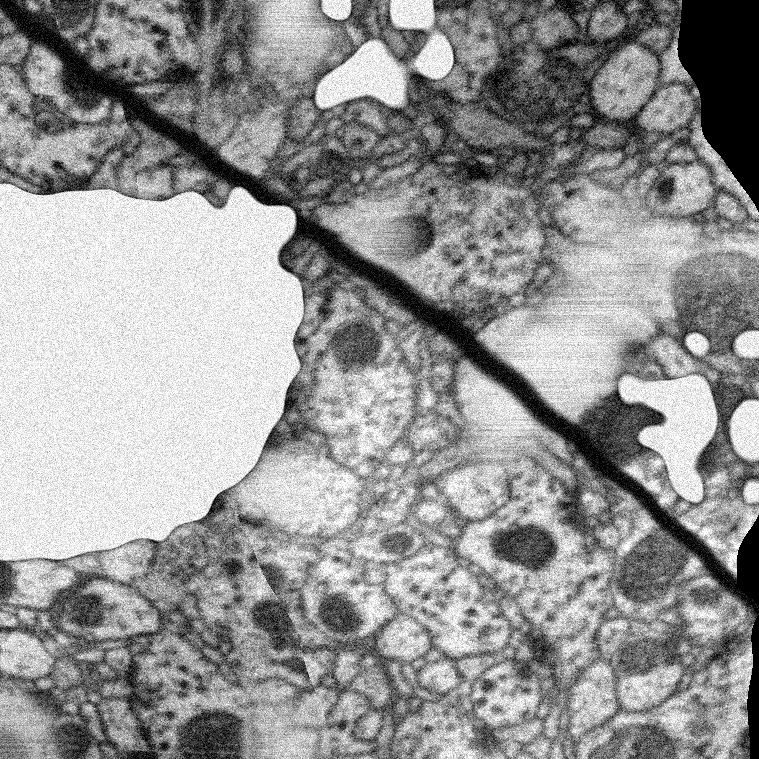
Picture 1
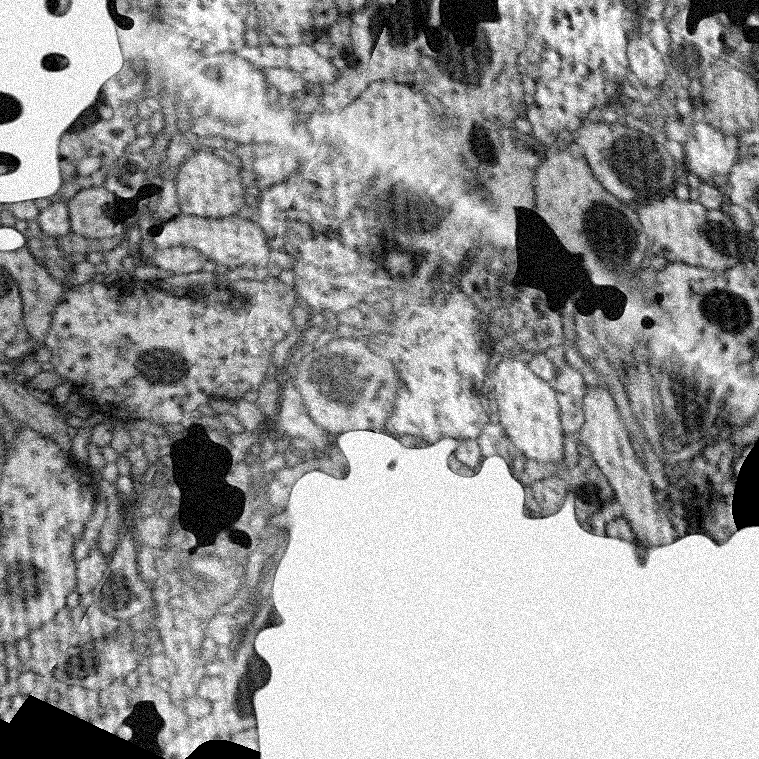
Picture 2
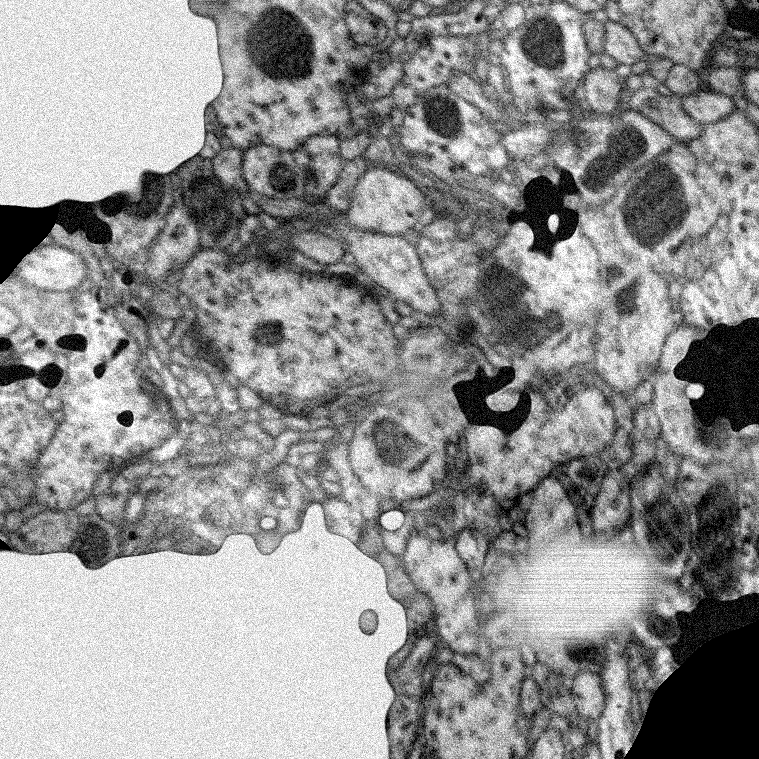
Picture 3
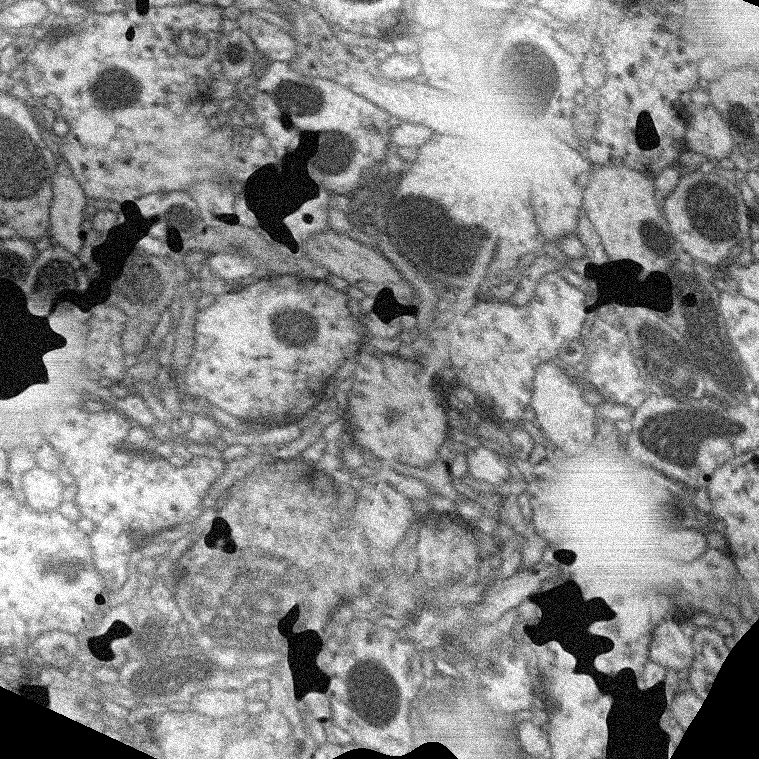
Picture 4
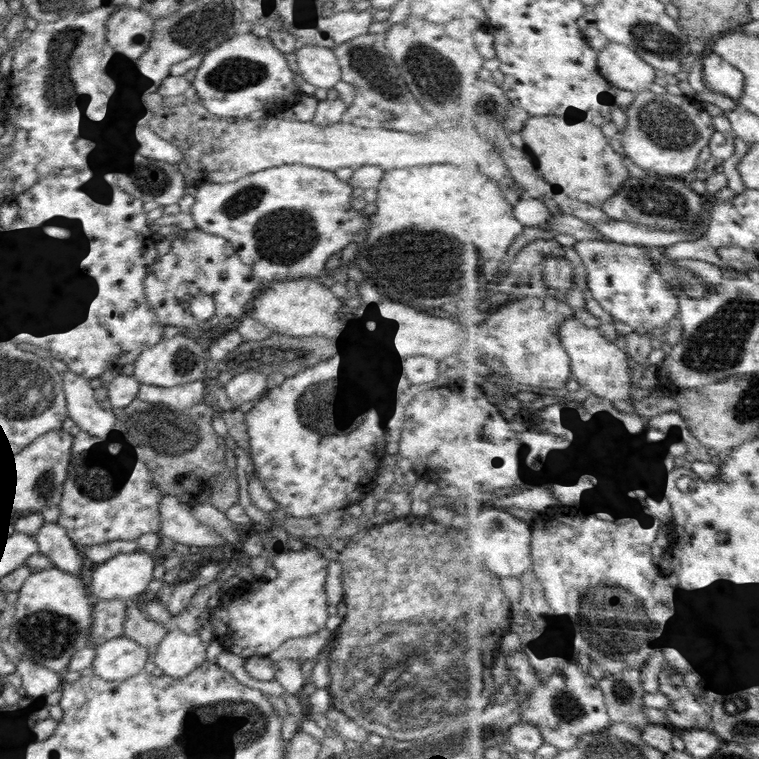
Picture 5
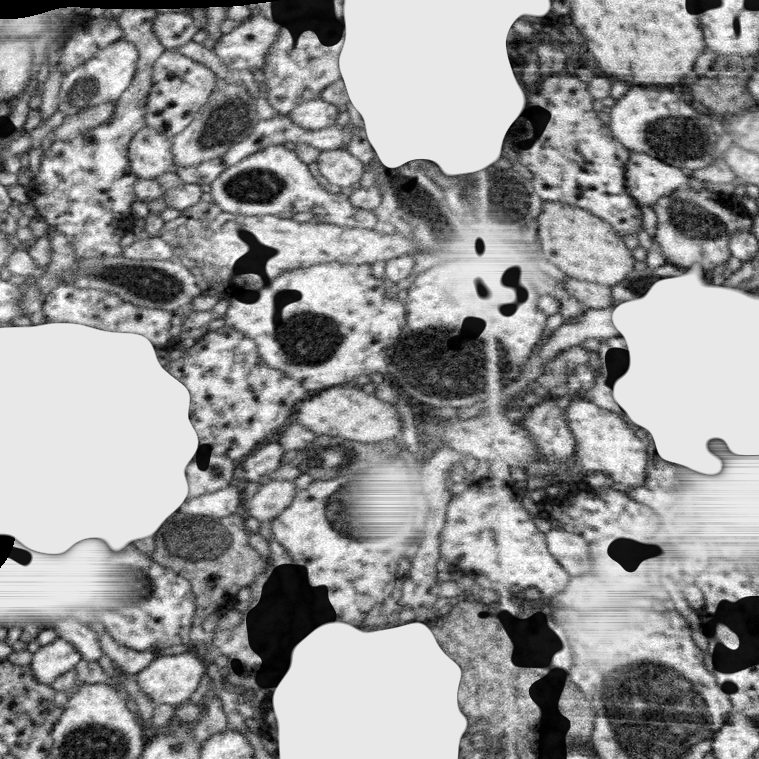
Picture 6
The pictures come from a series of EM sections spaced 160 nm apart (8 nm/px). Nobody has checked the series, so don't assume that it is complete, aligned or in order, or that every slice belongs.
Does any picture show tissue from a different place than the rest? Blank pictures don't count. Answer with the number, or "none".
none

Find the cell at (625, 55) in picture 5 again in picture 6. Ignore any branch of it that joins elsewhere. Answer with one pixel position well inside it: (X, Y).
(650, 179)

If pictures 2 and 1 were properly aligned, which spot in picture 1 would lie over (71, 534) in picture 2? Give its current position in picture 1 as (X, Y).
(415, 42)

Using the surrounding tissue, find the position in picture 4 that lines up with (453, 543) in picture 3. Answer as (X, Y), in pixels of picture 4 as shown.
(482, 473)

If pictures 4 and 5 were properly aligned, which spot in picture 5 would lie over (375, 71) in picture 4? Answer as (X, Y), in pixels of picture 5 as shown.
(290, 141)

